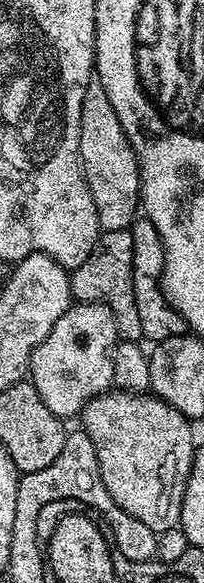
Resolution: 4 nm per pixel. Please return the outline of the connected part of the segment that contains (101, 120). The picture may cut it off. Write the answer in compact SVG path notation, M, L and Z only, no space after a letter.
M98 81L89 83L82 97L80 168L84 170L84 180L90 189L90 197L94 197L94 209L98 213L98 225L101 231L129 230L141 210L140 170L134 149L122 129L122 121L118 121L118 113L114 113L114 105L110 105L110 97L106 97L106 89L102 89L102 85Z

